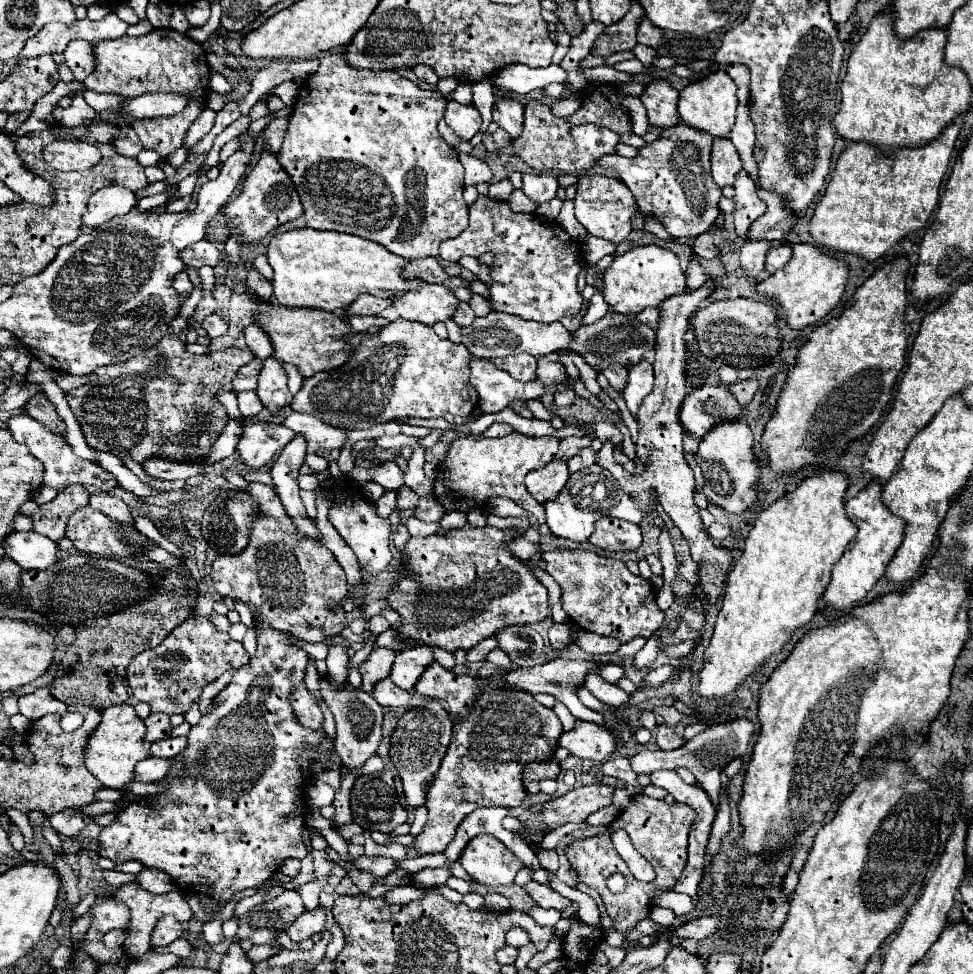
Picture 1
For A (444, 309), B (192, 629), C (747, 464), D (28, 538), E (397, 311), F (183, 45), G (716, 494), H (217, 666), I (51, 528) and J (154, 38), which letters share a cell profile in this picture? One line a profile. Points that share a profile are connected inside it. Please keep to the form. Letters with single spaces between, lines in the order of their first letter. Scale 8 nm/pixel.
A E
B H
C G
D
F J
I

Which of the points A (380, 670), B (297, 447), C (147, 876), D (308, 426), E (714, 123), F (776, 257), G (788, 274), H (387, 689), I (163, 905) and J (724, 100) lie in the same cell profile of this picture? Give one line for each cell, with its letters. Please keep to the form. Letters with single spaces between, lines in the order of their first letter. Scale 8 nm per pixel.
A
B
C
D
E J
F
G
H
I

